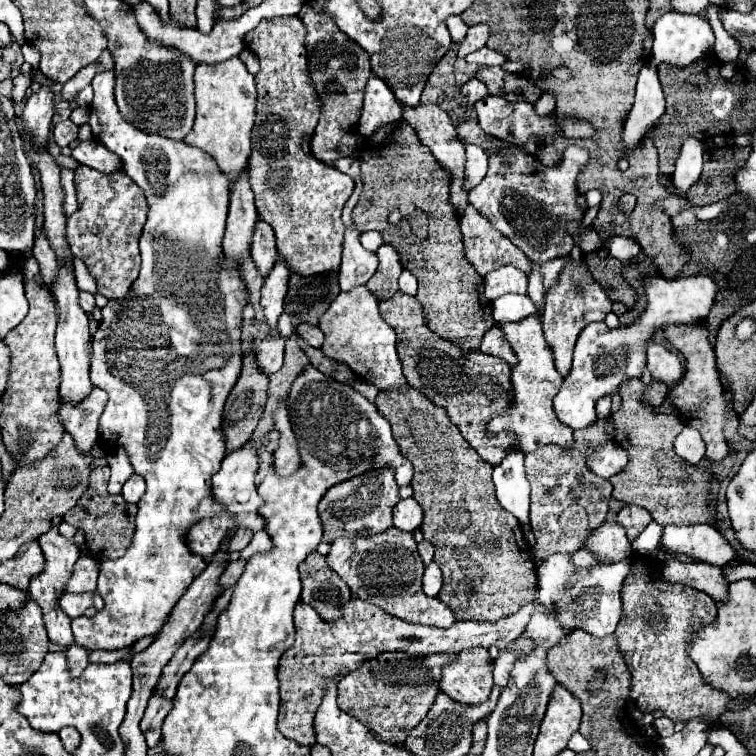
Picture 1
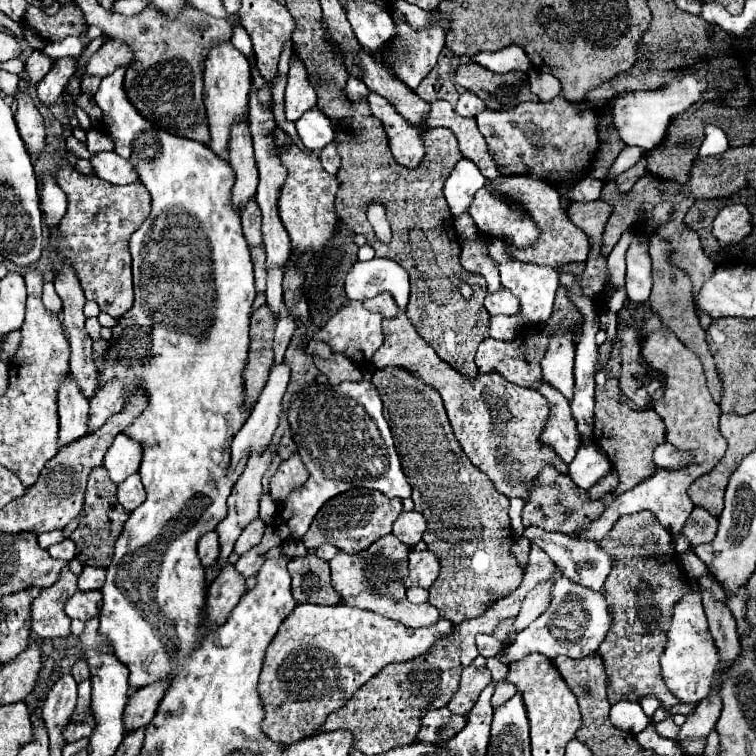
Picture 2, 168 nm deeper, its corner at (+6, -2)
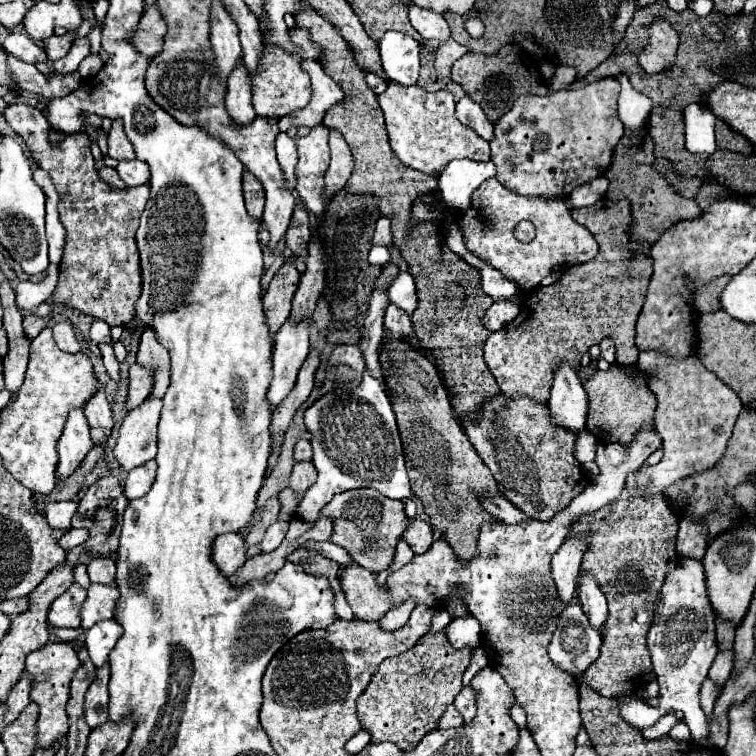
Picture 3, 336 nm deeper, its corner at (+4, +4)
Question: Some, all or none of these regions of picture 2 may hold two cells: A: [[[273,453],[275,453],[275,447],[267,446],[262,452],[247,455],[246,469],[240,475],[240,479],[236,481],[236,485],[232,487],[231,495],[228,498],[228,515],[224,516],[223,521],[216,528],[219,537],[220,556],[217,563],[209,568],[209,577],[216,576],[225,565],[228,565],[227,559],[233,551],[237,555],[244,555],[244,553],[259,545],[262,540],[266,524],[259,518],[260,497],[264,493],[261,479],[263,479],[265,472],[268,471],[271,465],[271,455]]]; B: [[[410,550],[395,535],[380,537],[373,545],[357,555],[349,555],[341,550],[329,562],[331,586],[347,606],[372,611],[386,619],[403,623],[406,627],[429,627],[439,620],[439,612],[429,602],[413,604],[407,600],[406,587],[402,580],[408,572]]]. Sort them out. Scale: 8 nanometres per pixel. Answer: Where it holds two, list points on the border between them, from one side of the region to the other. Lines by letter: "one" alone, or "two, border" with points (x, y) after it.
A: two, border (258, 518), (255, 518), (240, 533), (234, 543), (234, 550)
B: one

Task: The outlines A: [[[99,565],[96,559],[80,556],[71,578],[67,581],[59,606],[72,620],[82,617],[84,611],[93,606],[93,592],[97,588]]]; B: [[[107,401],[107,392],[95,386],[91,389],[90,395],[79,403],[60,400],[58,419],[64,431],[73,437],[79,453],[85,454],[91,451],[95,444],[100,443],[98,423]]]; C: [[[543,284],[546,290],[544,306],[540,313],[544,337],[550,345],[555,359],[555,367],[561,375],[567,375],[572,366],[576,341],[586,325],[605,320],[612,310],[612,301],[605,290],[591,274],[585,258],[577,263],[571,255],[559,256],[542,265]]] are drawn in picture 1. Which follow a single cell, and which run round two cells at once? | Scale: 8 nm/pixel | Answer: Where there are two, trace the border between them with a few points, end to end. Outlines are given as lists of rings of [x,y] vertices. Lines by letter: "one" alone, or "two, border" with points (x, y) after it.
A: two, border (63, 592), (78, 593), (92, 592)
B: one
C: two, border (566, 256), (565, 263), (558, 273), (557, 280), (546, 290)

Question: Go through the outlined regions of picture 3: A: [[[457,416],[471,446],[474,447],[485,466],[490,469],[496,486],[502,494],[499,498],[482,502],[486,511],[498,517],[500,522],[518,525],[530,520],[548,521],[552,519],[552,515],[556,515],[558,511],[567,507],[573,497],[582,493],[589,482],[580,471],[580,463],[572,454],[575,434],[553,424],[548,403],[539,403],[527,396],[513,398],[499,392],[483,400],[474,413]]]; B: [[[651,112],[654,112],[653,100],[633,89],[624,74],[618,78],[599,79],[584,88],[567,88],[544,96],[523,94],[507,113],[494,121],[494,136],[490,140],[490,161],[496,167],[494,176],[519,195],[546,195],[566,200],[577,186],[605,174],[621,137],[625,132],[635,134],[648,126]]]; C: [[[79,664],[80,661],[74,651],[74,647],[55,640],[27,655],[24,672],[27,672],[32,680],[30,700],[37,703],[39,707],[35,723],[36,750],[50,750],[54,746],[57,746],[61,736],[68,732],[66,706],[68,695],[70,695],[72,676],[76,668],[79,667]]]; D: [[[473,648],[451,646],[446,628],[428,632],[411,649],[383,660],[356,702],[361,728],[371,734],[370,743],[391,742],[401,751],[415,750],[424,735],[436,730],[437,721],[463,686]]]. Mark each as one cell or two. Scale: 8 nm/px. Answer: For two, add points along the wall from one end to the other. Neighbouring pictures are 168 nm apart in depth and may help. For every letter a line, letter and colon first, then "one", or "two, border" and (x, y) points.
A: two, border (502, 496), (510, 500), (530, 519)
B: two, border (617, 78), (616, 80), (620, 85), (617, 98), (617, 115), (626, 131)
C: one
D: one

